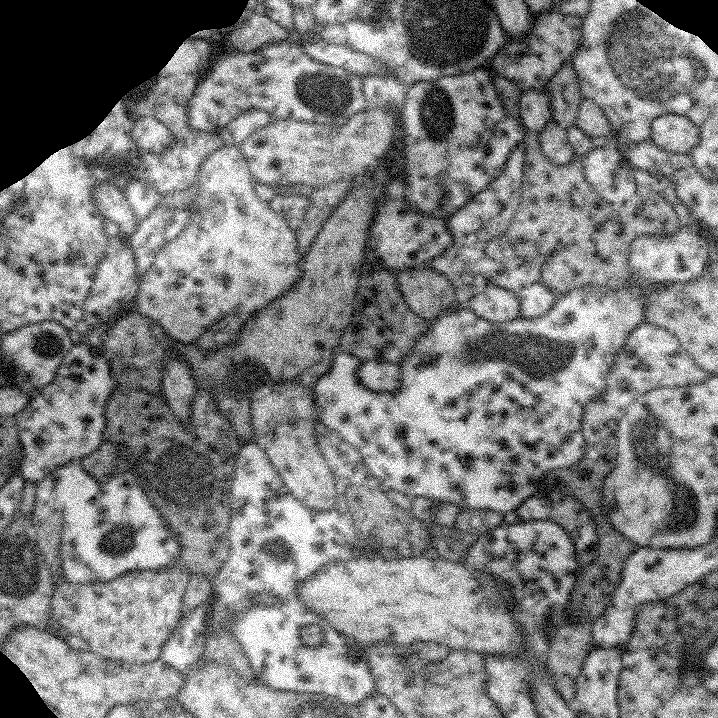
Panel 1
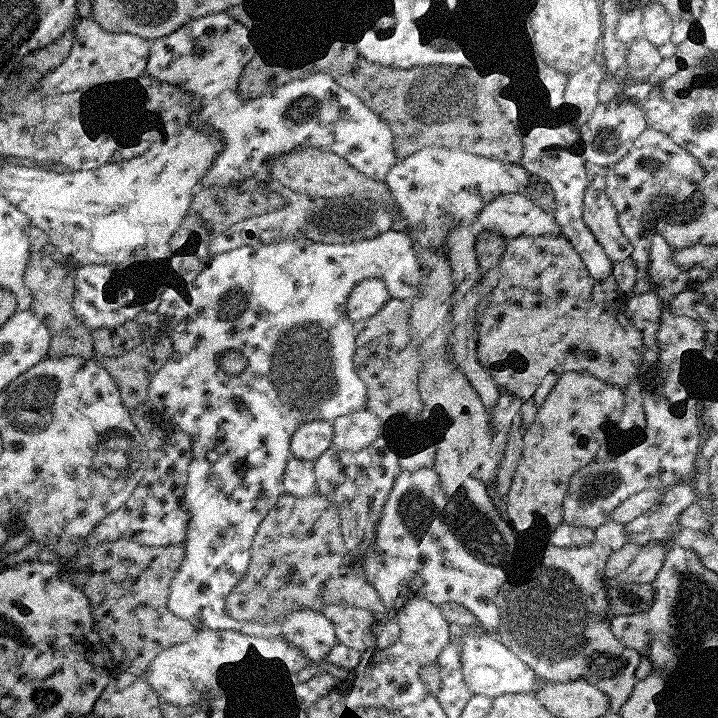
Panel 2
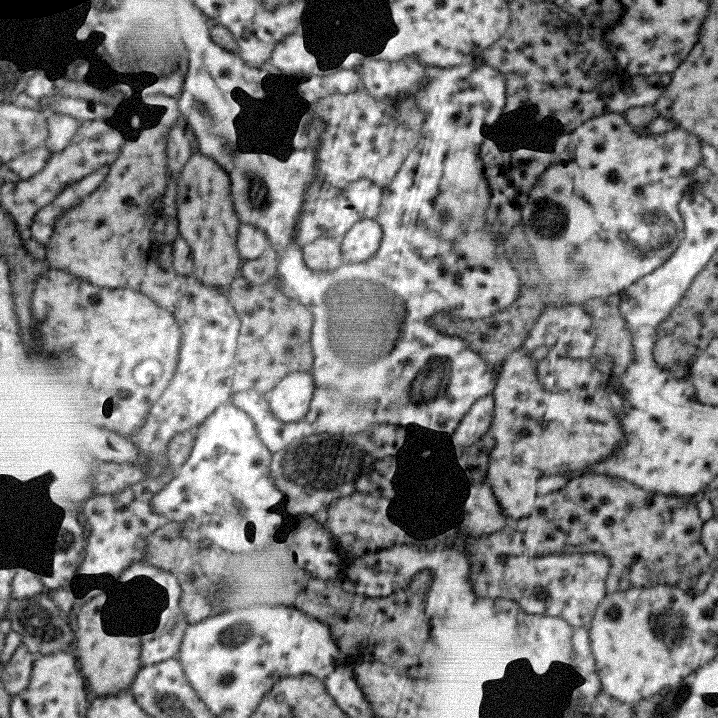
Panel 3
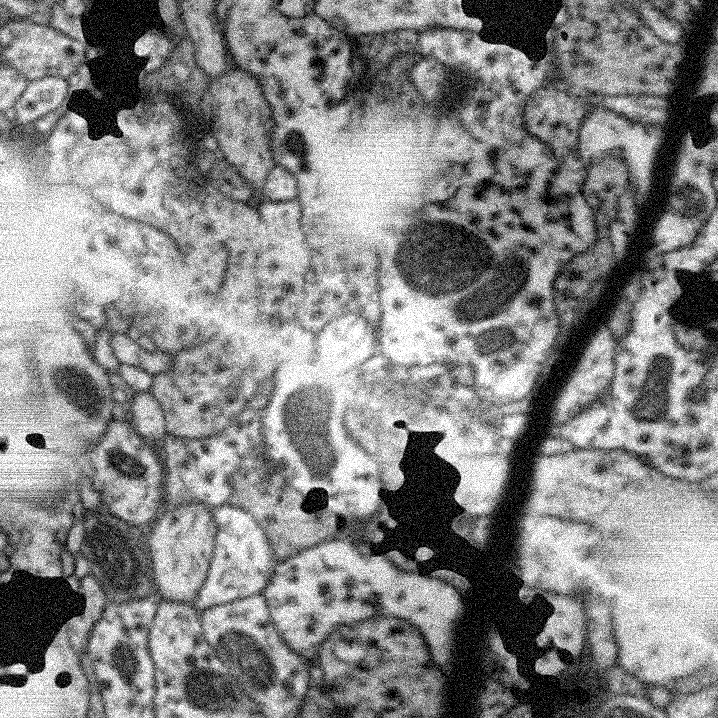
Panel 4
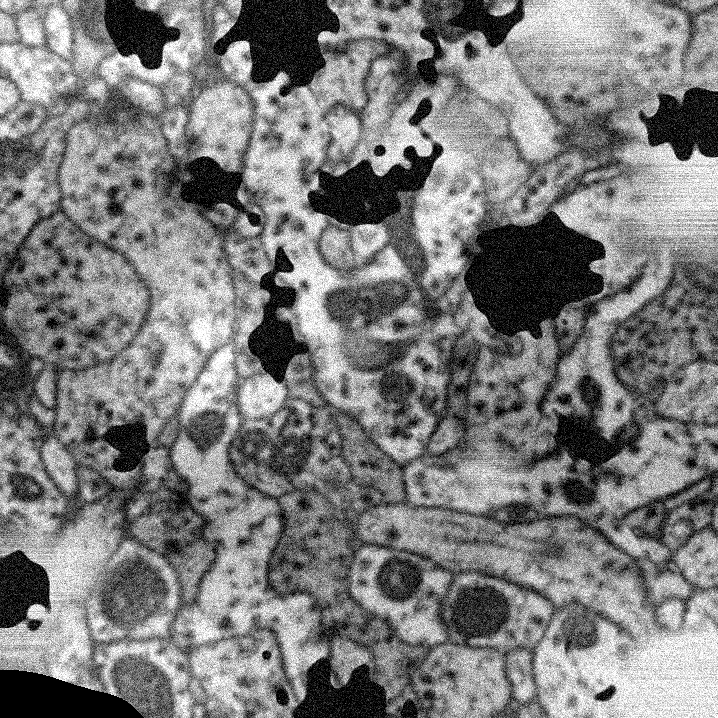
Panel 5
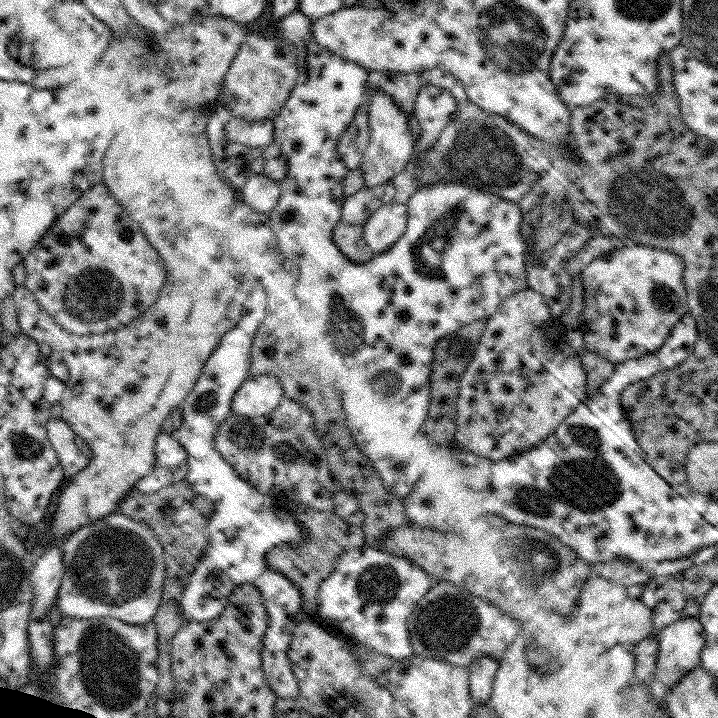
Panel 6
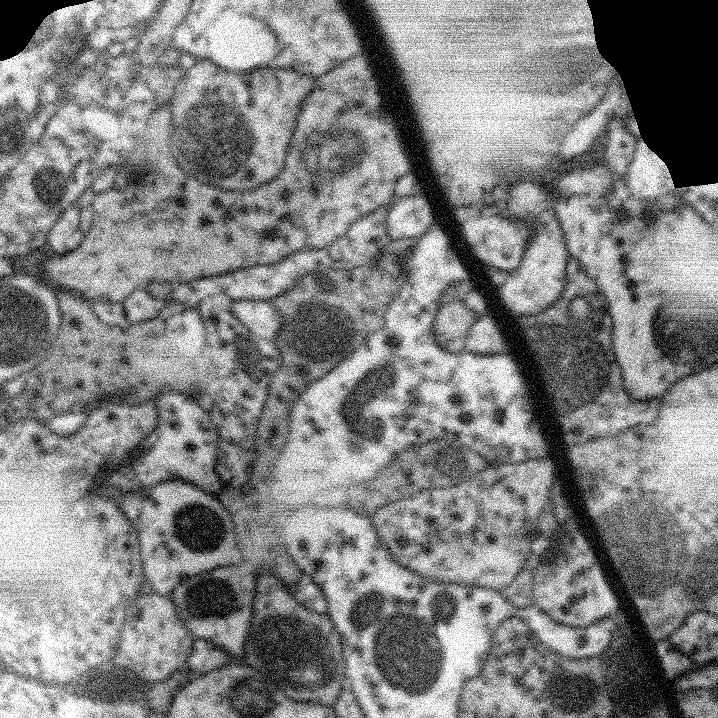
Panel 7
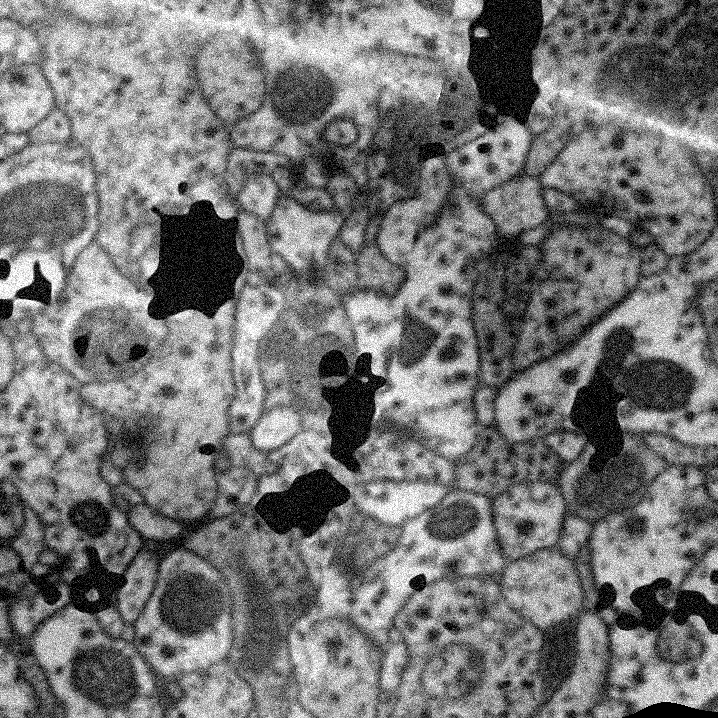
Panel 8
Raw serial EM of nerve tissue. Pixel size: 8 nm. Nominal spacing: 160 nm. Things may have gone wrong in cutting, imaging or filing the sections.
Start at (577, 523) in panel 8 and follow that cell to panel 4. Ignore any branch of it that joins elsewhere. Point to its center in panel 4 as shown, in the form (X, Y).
(601, 645)

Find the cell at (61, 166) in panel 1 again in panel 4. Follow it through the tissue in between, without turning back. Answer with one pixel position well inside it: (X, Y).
(79, 396)

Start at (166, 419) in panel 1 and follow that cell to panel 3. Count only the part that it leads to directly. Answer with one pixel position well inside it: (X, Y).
(393, 630)

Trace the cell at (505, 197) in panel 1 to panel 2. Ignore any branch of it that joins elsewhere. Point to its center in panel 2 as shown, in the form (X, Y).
(357, 481)

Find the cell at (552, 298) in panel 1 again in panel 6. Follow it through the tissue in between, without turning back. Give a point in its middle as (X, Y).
(391, 145)

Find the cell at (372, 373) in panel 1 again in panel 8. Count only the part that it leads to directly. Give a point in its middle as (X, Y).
(276, 427)

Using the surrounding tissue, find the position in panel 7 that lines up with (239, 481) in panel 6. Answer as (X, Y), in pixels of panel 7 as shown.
(199, 361)

